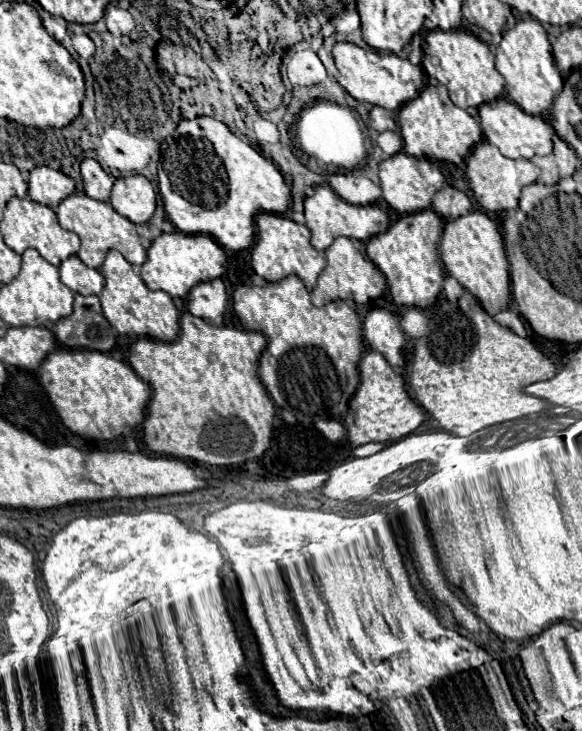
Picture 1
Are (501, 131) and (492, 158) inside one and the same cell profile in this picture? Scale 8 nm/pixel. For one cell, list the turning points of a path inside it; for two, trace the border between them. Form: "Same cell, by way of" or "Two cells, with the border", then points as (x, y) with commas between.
Two cells, with the border (484, 139), (488, 141), (488, 143), (495, 145), (500, 150), (500, 153), (504, 155), (504, 157), (509, 157), (510, 159), (524, 158), (532, 160)

